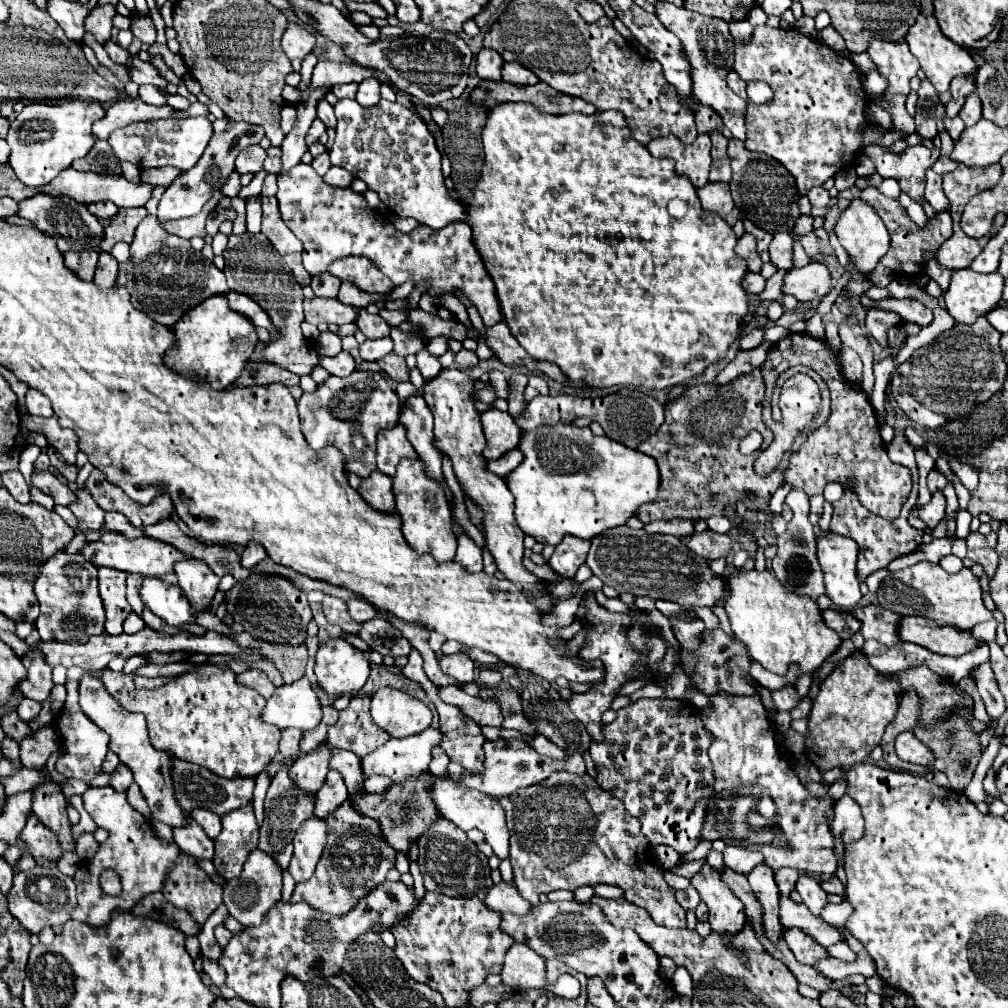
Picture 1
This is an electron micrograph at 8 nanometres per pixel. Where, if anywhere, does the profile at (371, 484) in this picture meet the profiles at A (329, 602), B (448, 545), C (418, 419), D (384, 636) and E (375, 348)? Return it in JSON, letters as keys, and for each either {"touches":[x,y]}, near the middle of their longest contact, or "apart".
{"A":"apart","B":{"touches":[393,494]},"C":"apart","D":"apart","E":"apart"}

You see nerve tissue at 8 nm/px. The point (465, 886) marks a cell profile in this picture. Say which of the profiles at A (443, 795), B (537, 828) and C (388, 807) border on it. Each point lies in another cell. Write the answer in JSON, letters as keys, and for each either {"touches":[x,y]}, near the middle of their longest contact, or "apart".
{"A":{"touches":[453,823]},"B":"apart","C":{"touches":[426,830]}}

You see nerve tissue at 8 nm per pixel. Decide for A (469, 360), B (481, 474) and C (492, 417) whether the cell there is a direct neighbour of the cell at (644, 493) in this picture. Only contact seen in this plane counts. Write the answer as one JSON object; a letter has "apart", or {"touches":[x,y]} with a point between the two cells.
{"A":"apart","B":{"touches":[513,507]},"C":{"touches":[519,438]}}

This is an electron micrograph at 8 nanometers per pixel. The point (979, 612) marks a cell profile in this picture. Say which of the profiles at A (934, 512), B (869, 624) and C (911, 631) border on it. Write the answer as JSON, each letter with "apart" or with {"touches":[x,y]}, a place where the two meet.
{"A":"apart","B":{"touches":[889,609]},"C":{"touches":[938,620]}}

